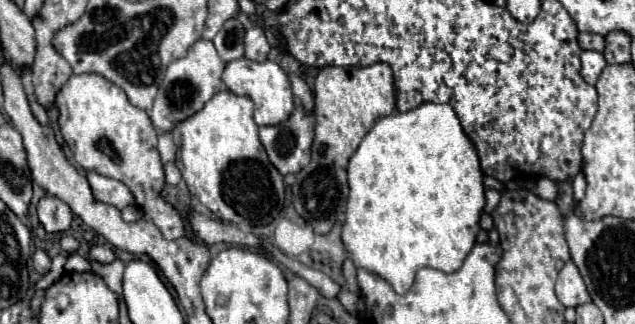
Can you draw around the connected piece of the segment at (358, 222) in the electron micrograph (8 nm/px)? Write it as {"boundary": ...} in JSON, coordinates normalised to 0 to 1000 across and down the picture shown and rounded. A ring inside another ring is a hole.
{"boundary":[[[665,318],[649,343],[598,361],[567,435],[545,528],[551,596],[535,731],[564,830],[602,855],[627,910],[636,910],[646,898],[658,830],[680,824],[709,843],[731,812],[756,713],[753,682],[765,620],[753,472],[706,318]]]}

